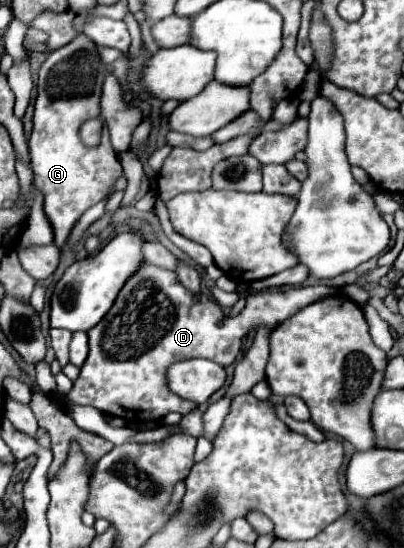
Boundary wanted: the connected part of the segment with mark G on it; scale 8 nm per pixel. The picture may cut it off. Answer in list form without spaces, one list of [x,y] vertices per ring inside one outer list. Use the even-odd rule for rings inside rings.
[[[79,34],[71,44],[65,44],[63,48],[51,52],[39,68],[29,156],[35,176],[35,188],[45,198],[47,220],[53,228],[55,246],[59,250],[65,246],[71,228],[77,224],[81,214],[101,202],[123,174],[117,152],[109,142],[107,128],[103,128],[101,142],[95,148],[85,148],[77,134],[85,120],[99,116],[103,78],[105,66],[101,62],[99,48],[85,34]]]

